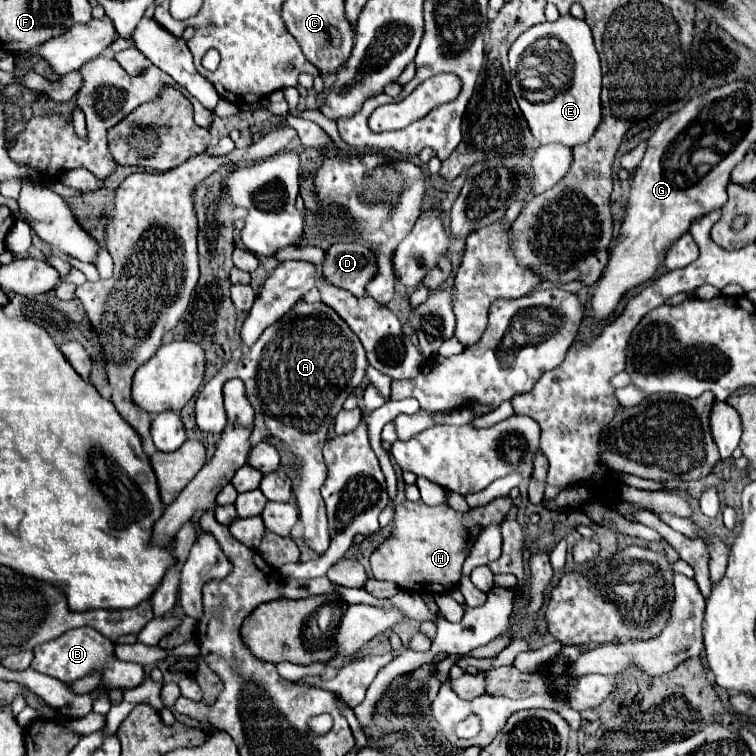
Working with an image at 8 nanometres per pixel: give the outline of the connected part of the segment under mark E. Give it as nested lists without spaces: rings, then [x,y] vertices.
[[[567,15],[555,23],[533,25],[511,45],[509,67],[511,89],[519,109],[541,145],[561,143],[575,147],[593,137],[601,121],[601,65],[585,21]]]

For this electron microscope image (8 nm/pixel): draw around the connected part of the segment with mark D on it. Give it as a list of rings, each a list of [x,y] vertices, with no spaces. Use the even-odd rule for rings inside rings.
[[[333,243],[325,251],[323,279],[355,297],[365,297],[365,285],[377,271],[375,255],[359,243]]]

